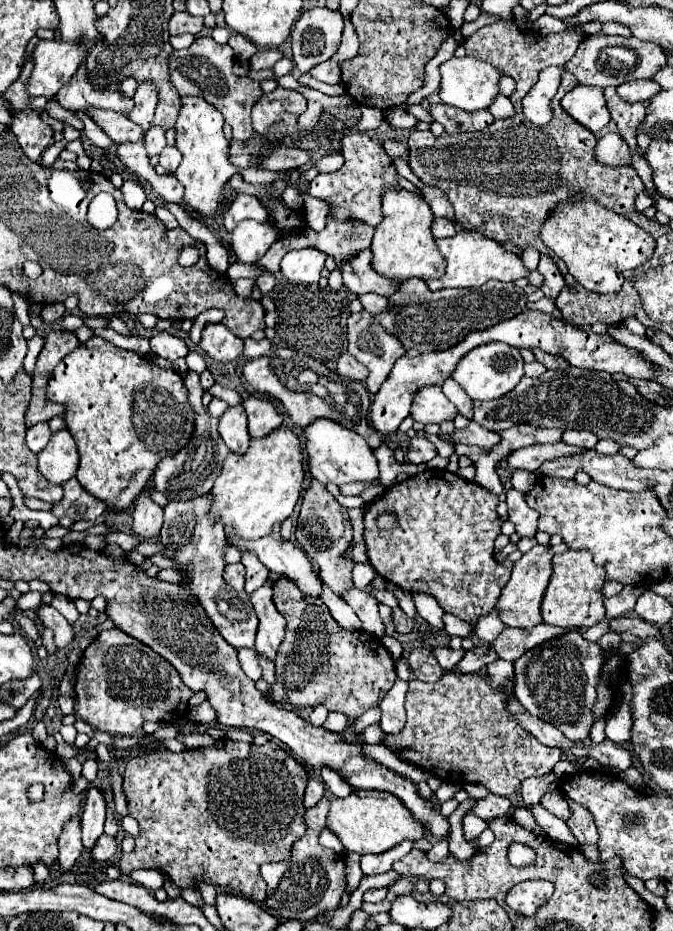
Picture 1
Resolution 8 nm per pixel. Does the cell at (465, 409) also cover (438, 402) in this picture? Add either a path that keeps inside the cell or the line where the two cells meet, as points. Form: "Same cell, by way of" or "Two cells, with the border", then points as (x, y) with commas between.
Two cells, with the border (442, 386), (444, 395), (446, 395), (446, 397), (448, 397), (448, 399), (452, 403), (454, 403), (454, 405), (456, 405), (459, 413)

